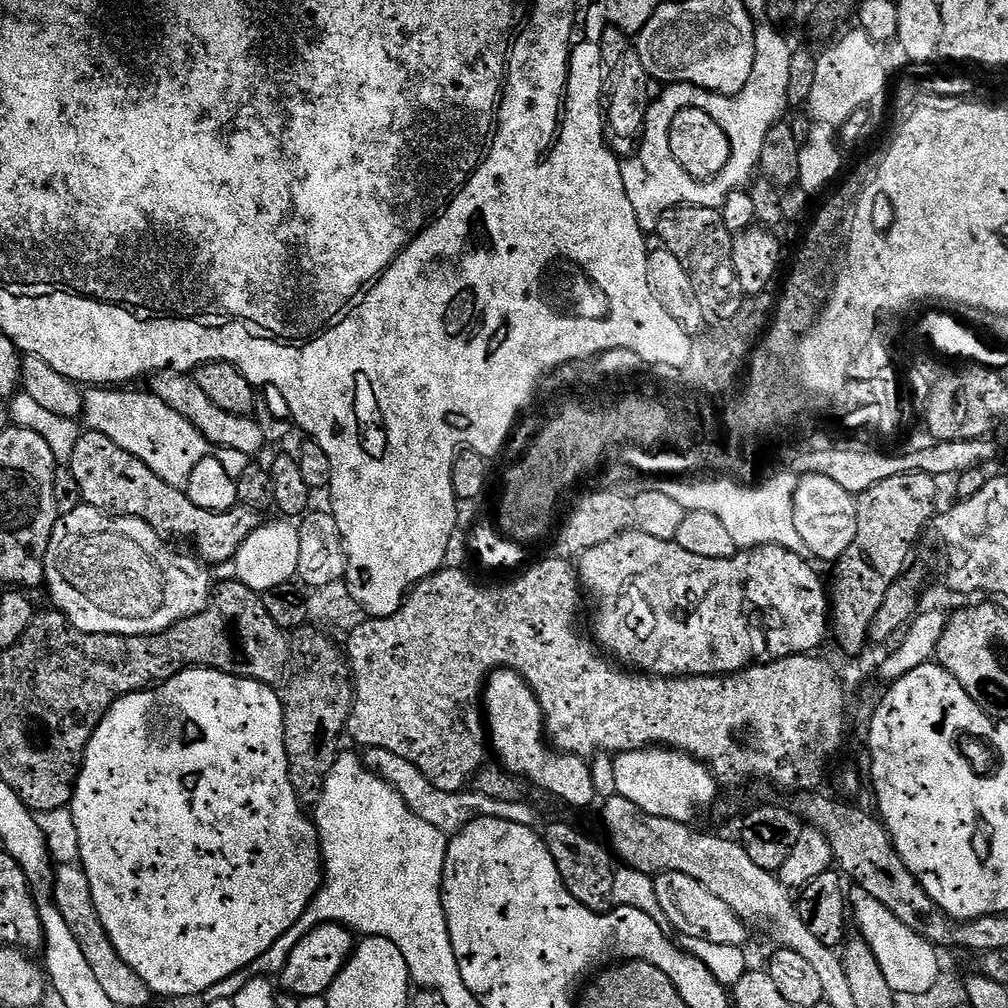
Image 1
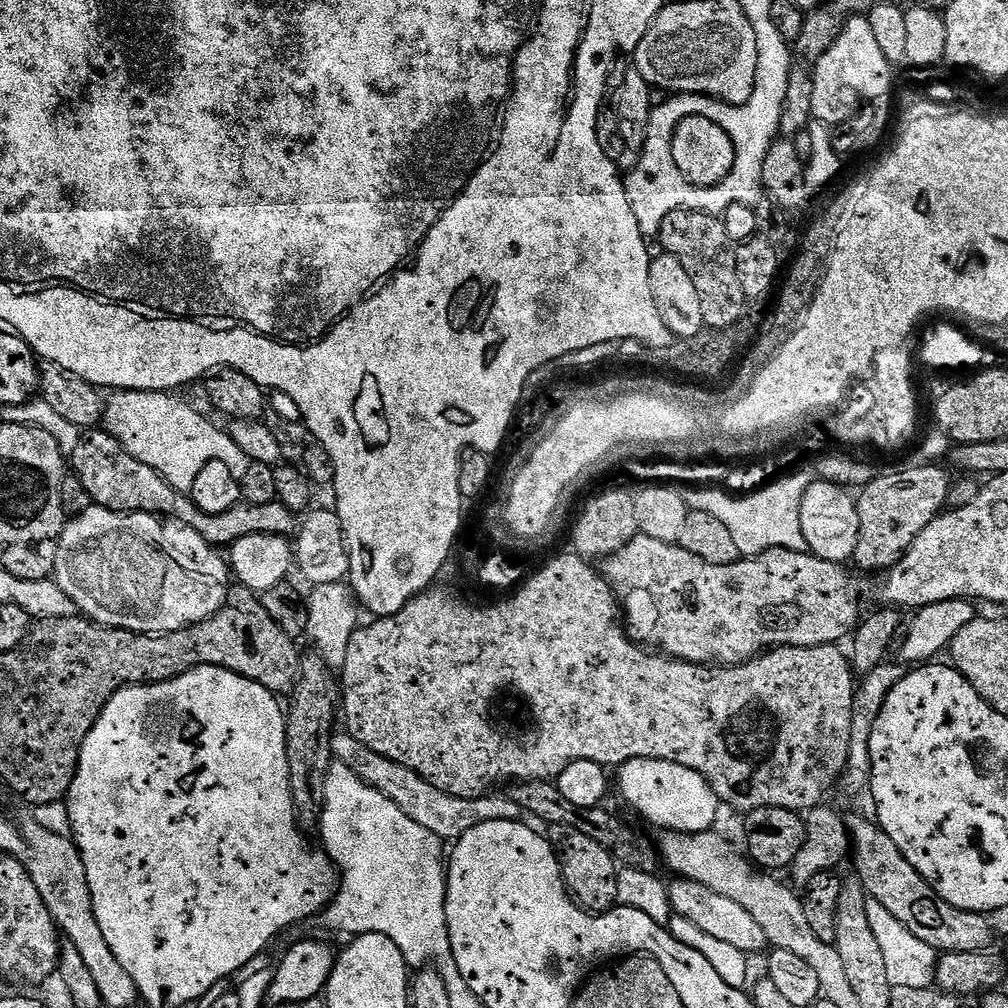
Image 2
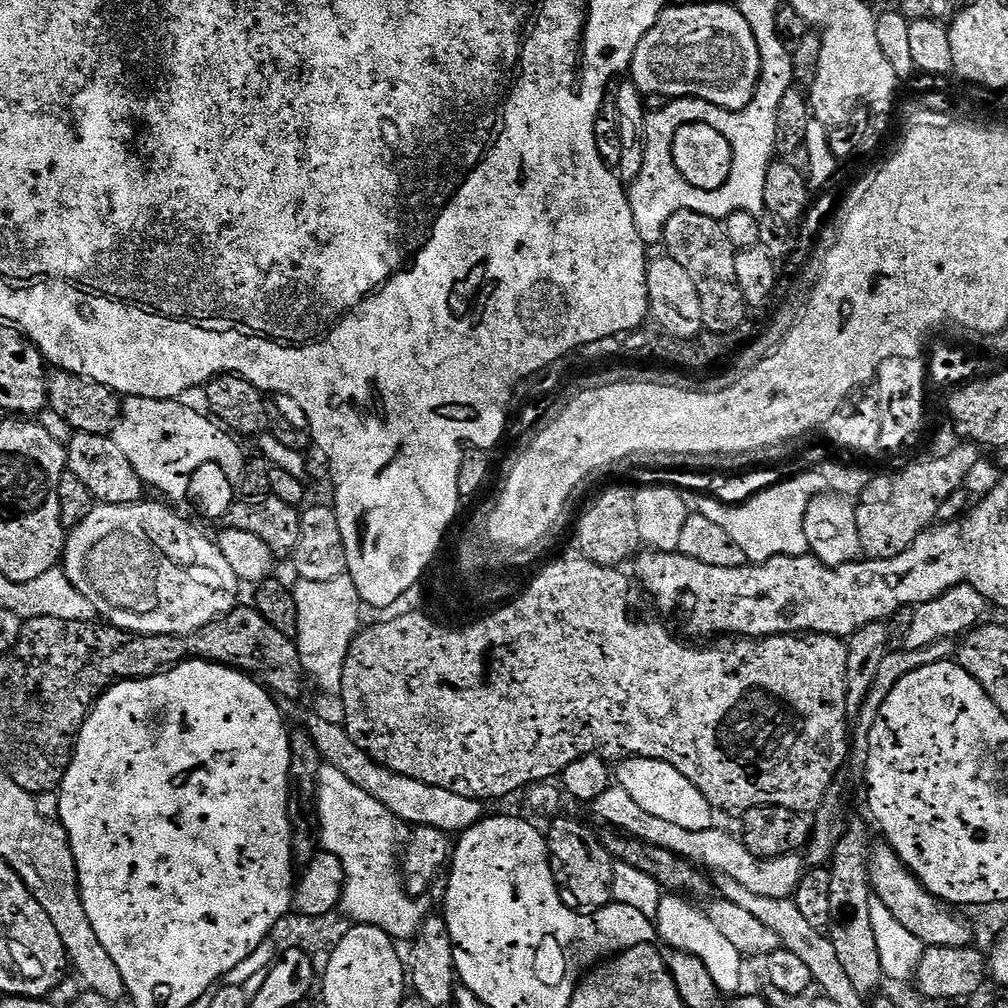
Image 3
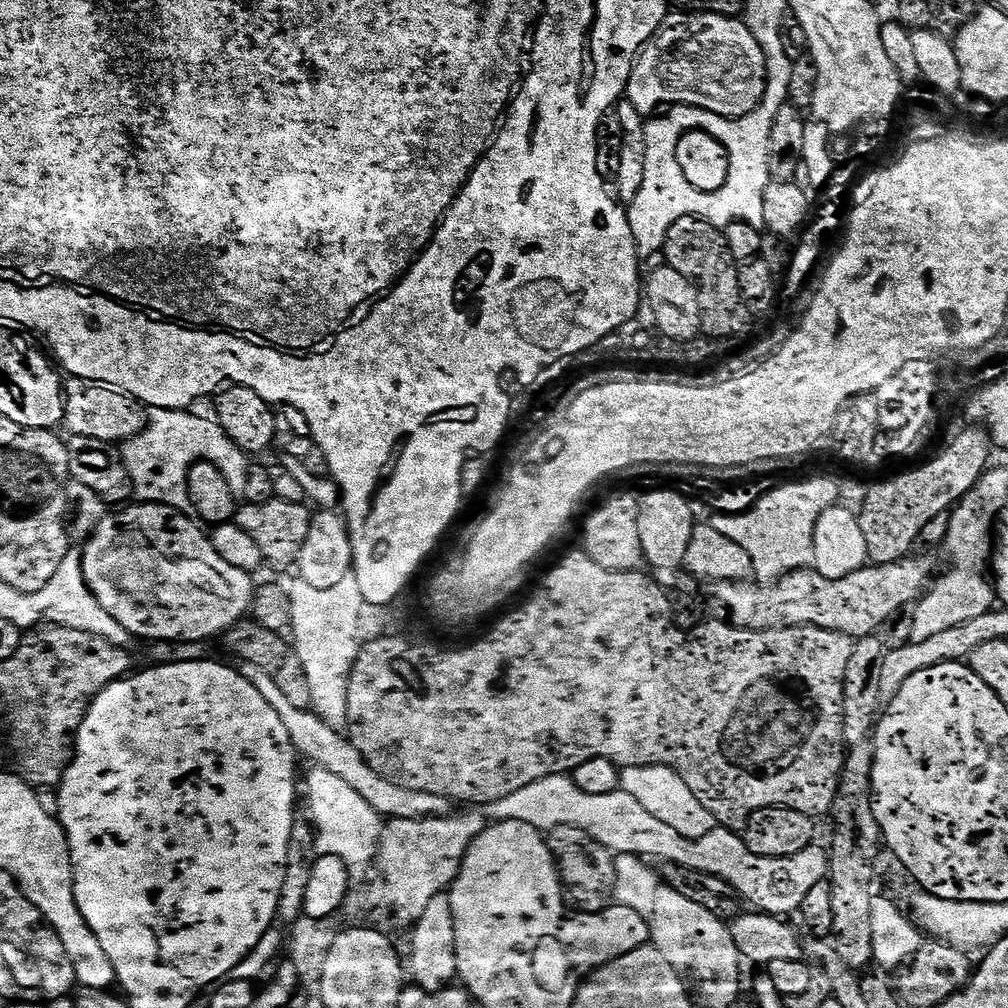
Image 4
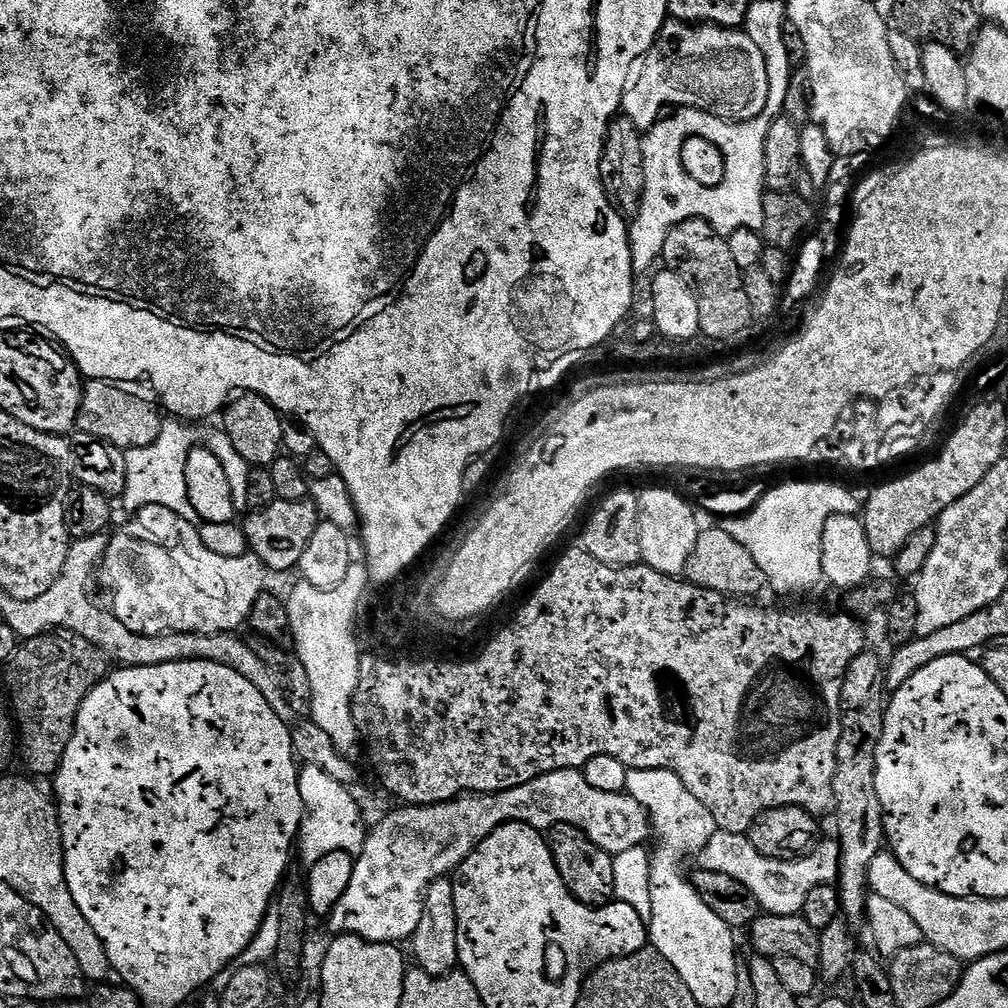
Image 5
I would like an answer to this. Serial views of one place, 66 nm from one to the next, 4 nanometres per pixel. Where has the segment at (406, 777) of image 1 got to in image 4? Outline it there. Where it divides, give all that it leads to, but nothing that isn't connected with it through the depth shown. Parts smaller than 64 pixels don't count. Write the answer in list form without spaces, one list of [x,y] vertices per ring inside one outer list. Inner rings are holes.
[[[241,663],[238,671],[244,675],[246,682],[250,682],[278,710],[278,718],[286,722],[286,730],[290,734],[290,742],[296,747],[297,753],[304,759],[308,758],[310,763],[317,767],[326,768],[332,774],[337,774],[342,781],[349,783],[366,802],[379,814],[381,818],[426,818],[427,816],[447,816],[450,812],[450,801],[442,798],[438,794],[422,794],[422,790],[406,790],[406,786],[394,786],[394,782],[386,782],[375,770],[370,770],[366,758],[348,740],[347,735],[341,729],[331,728],[315,712],[299,708],[290,703],[290,698],[282,694],[282,689],[278,687],[278,682],[262,670],[262,666]]]

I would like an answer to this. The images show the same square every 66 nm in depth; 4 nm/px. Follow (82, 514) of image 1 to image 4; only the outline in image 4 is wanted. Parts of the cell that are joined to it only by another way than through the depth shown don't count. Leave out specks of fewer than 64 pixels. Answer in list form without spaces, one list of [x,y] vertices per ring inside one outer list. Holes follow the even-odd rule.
[[[142,502],[128,507],[105,516],[83,545],[81,562],[86,586],[93,592],[102,610],[120,622],[133,638],[208,640],[211,636],[219,637],[249,615],[254,593],[253,577],[249,573],[243,572],[238,566],[230,566],[226,558],[216,560],[218,550],[214,550],[213,545],[208,548],[211,540],[204,544],[204,564],[200,564],[200,540],[196,540],[196,536],[192,536],[192,544],[188,544],[188,560],[192,560],[192,564],[188,564],[188,560],[180,560],[180,564],[176,564],[176,560],[168,560],[164,552],[156,552],[156,548],[152,548],[152,532],[148,532],[148,528],[152,528],[152,516],[164,524],[164,512],[145,508]]]

